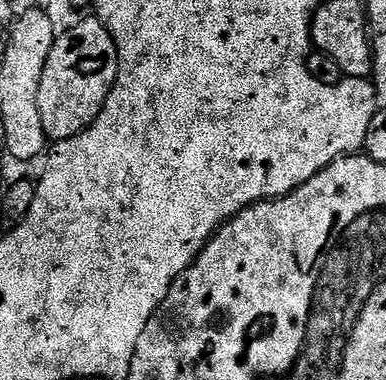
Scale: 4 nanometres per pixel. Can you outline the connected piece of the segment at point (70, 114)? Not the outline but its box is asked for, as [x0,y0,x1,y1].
[37,19,119,143]

